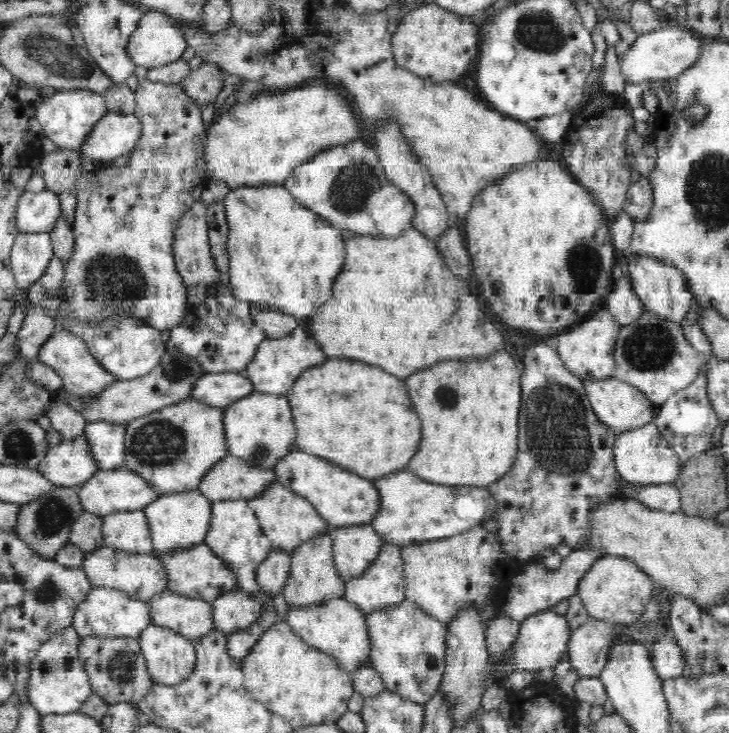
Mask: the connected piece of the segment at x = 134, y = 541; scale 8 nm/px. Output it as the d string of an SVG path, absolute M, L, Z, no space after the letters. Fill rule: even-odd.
M143 509L122 510L103 517L103 541L106 546L125 553L153 553L147 514Z

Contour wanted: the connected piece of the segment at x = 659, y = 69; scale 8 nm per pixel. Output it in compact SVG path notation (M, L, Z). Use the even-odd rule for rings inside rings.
M675 23L670 26L660 26L652 32L638 35L619 61L625 84L642 85L647 80L662 81L678 77L679 74L686 72L698 62L702 56L704 40L689 28L682 28Z

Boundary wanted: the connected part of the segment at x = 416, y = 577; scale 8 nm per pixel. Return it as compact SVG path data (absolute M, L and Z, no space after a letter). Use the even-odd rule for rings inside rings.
M484 527L465 530L463 533L438 540L404 545L401 547L401 553L404 563L405 598L414 601L425 614L436 618L446 626L454 622L455 618L460 617L464 610L478 609L480 613L481 607L487 603L487 598L493 596L492 590L496 586L496 580L508 574L517 574L522 565L529 563L521 564L514 557L508 555L497 536Z

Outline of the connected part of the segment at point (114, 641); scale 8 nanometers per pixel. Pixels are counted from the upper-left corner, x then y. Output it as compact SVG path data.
M84 637L80 660L91 678L92 691L108 705L118 702L140 702L154 686L142 655L139 637Z

